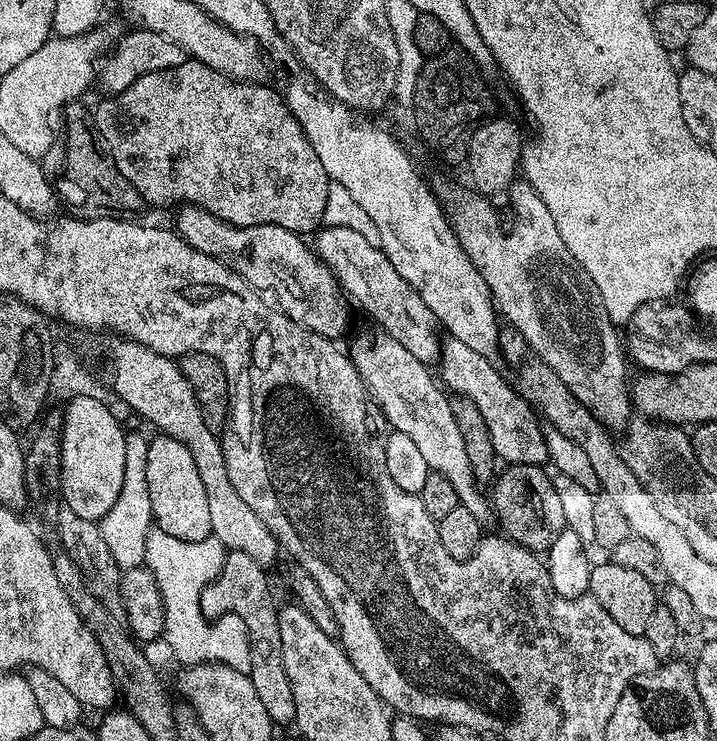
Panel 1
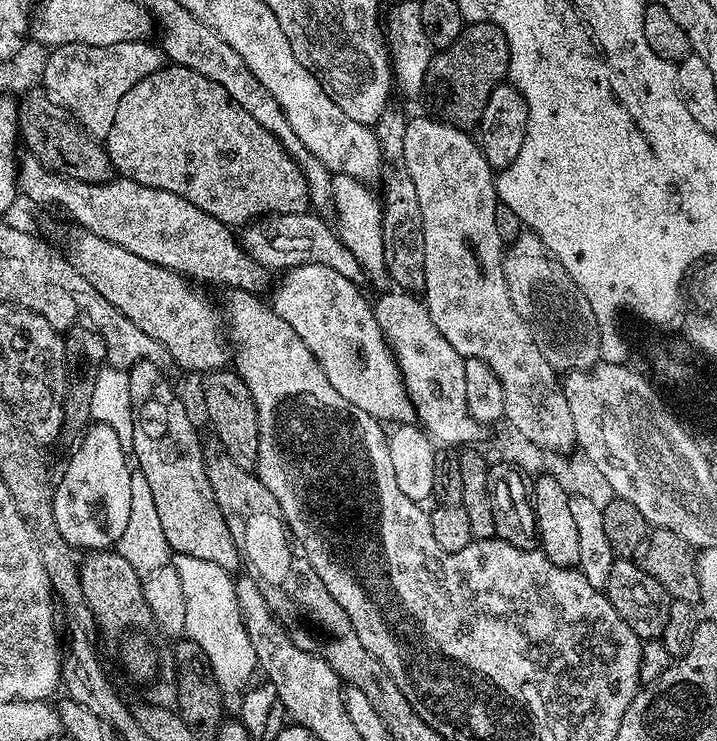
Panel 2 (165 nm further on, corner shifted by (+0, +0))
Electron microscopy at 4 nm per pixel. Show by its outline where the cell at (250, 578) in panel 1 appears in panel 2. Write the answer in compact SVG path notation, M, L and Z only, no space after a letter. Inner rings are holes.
M140 360L127 369L133 410L133 448L138 470L150 482L154 507L162 522L162 531L173 553L190 558L206 558L230 574L241 571L240 551L218 510L214 490L206 478L204 444L196 433L196 424L188 417L188 408L176 397L172 384L155 360Z

